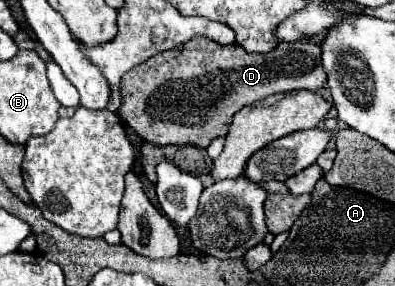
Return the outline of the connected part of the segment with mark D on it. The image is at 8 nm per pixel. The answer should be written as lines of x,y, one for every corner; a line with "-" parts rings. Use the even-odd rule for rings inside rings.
205,35
189,39
185,45
171,51
157,53
153,59
133,67
121,79
121,109
117,111
121,119
135,129
139,137
153,145
195,145
207,147
215,137
223,137
229,131
233,115
273,93
309,89
321,91
325,87
327,73
321,63
321,47
307,41
279,43
271,53
247,53
239,45
219,45

